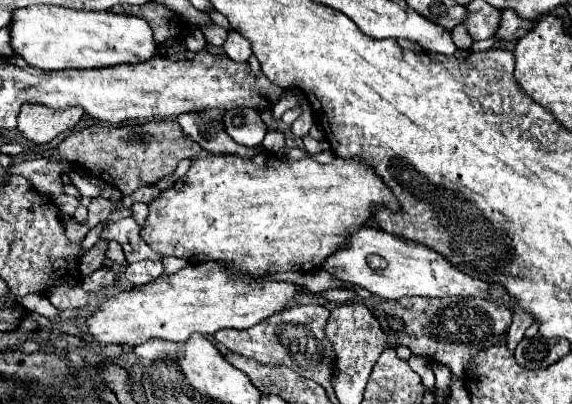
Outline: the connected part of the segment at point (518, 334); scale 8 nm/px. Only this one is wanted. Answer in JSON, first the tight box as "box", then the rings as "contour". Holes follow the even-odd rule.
{"box":[322,225,534,351],"contour":[[[366,225],[360,227],[352,237],[350,237],[350,245],[348,249],[342,249],[340,253],[334,253],[332,257],[328,257],[322,265],[328,273],[332,273],[334,277],[360,285],[364,289],[368,289],[372,295],[380,297],[380,299],[400,299],[400,297],[408,297],[408,295],[416,295],[416,297],[448,297],[448,295],[460,295],[460,297],[482,297],[482,299],[492,299],[492,301],[500,301],[502,305],[506,305],[508,309],[512,309],[512,325],[508,329],[508,349],[514,351],[516,345],[520,343],[520,339],[524,337],[524,331],[534,323],[534,317],[530,311],[526,311],[524,307],[520,307],[518,303],[512,301],[512,297],[508,295],[508,291],[498,285],[498,283],[484,283],[480,279],[474,279],[466,273],[462,273],[458,267],[454,267],[444,255],[440,255],[438,251],[424,247],[422,243],[414,243],[410,239],[398,237],[398,235],[390,235],[378,227]],[[368,255],[380,255],[388,261],[388,269],[384,271],[374,271],[368,267],[366,257]]]}

